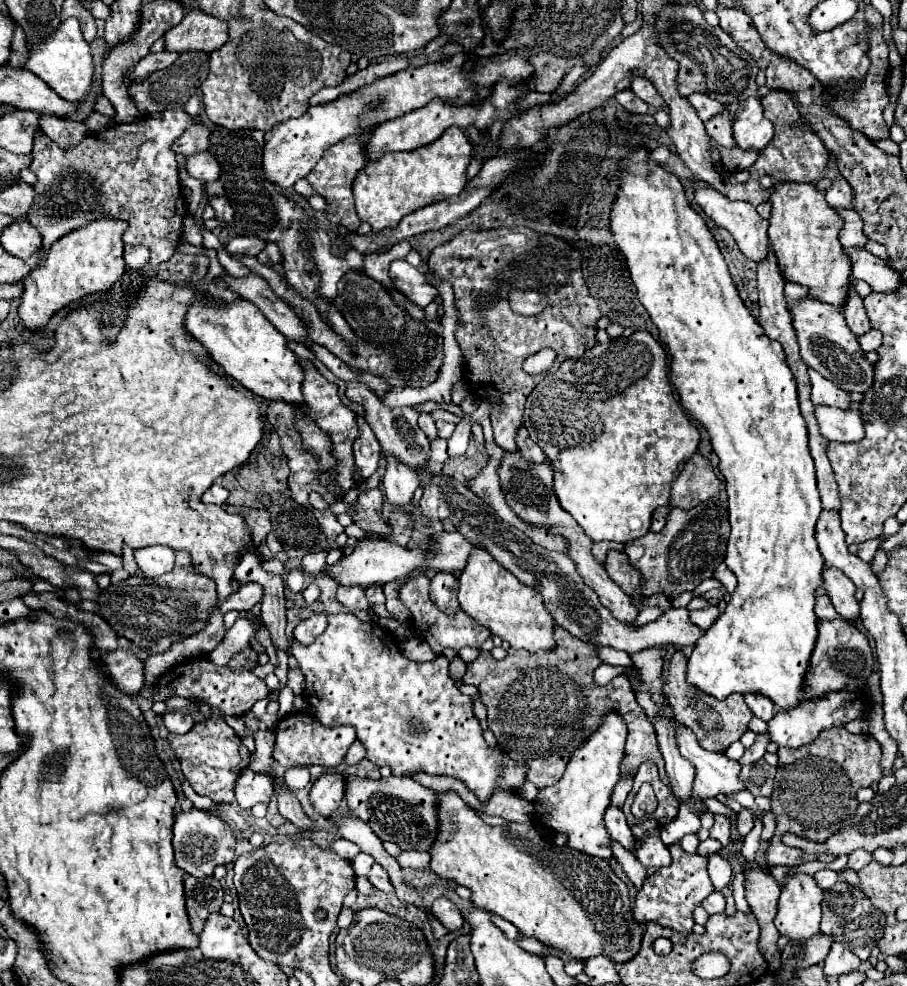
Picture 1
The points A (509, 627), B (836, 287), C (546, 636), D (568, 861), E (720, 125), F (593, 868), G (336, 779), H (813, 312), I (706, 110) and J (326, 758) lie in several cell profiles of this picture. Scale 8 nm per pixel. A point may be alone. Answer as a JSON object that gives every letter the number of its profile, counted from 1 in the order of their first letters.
{"A":1,"B":2,"C":1,"D":3,"E":4,"F":3,"G":5,"H":6,"I":7,"J":8}

